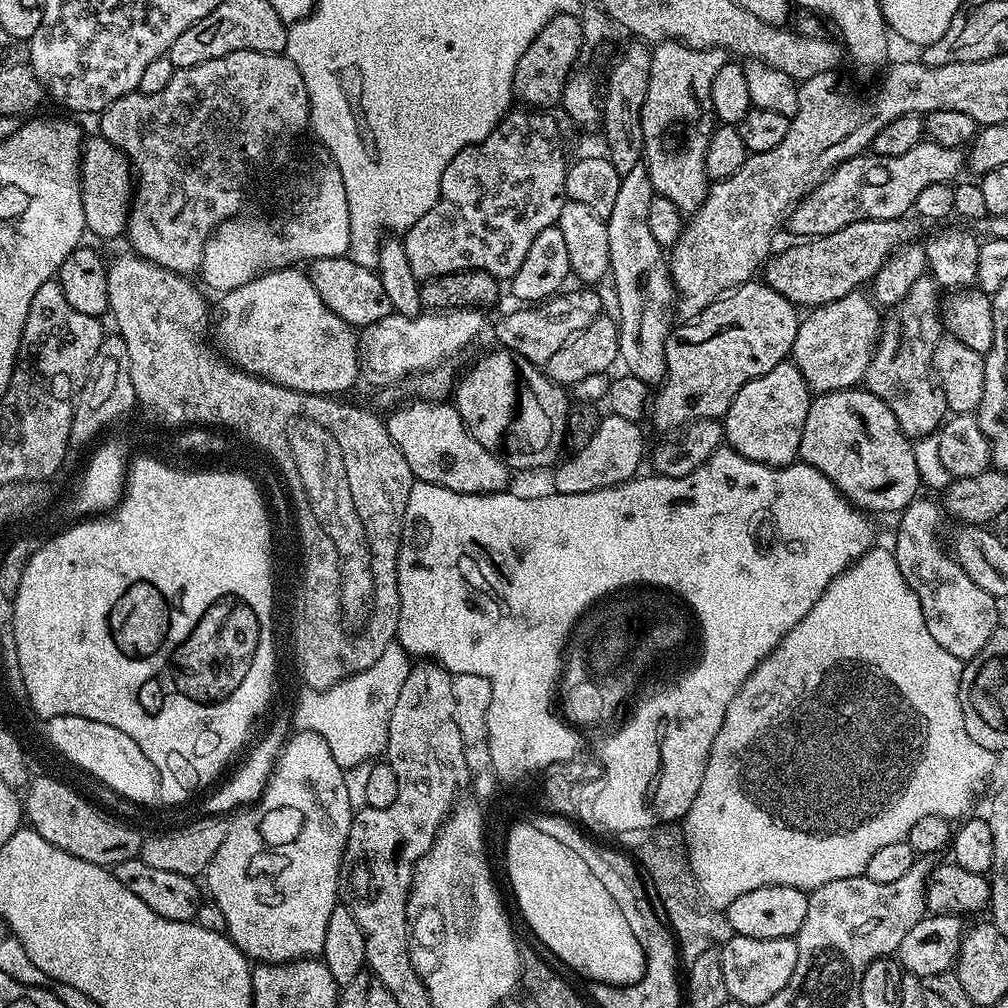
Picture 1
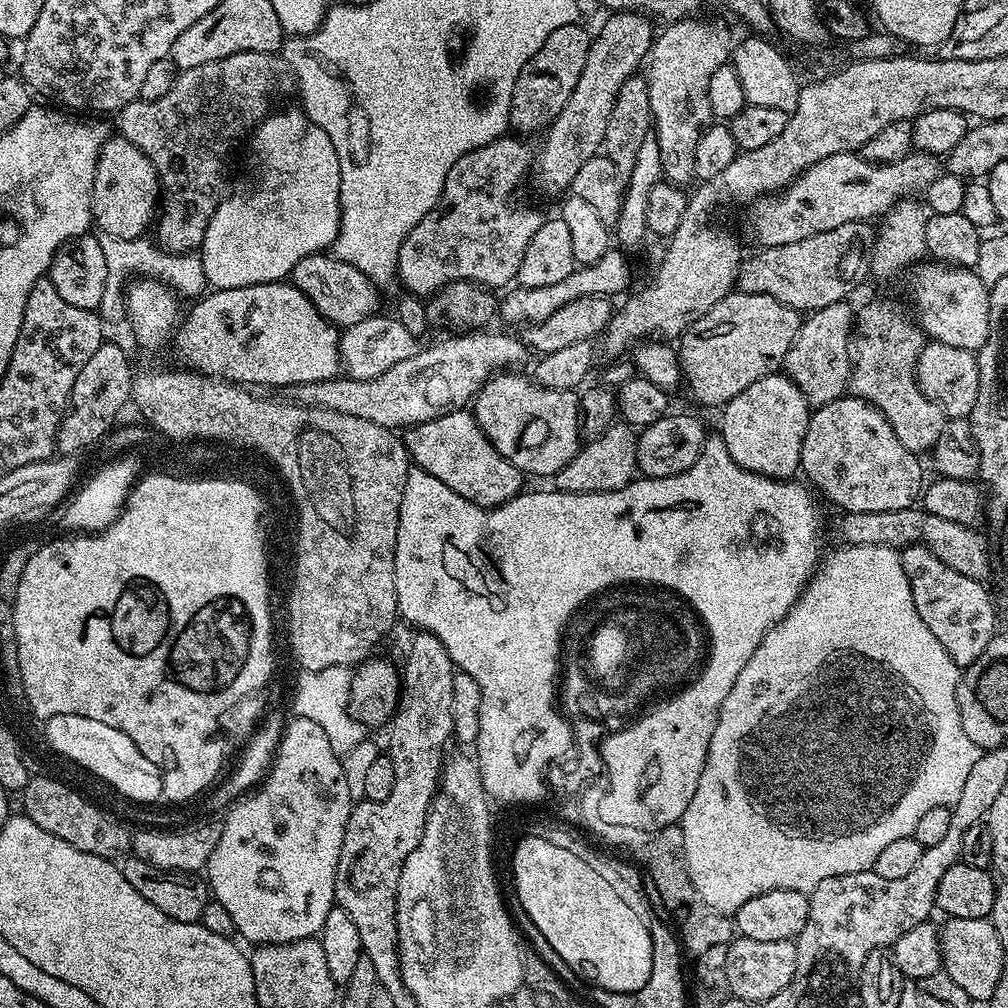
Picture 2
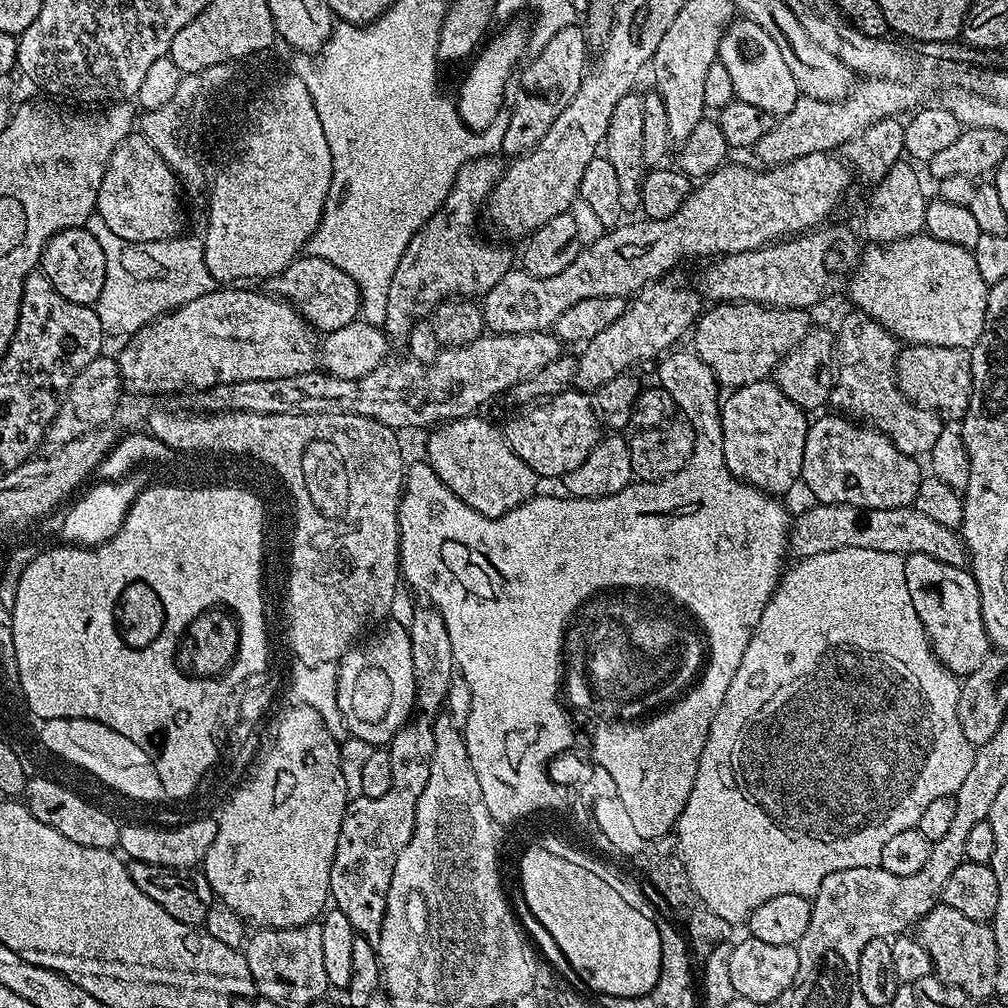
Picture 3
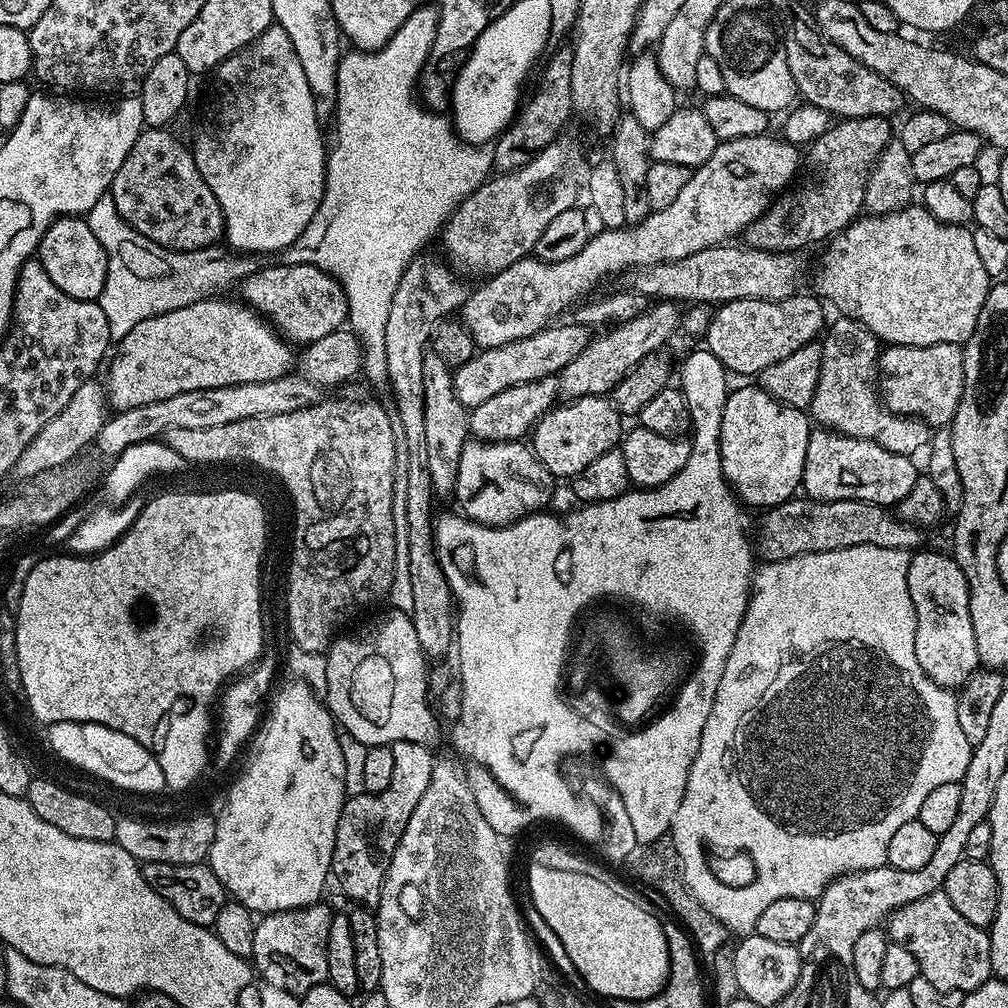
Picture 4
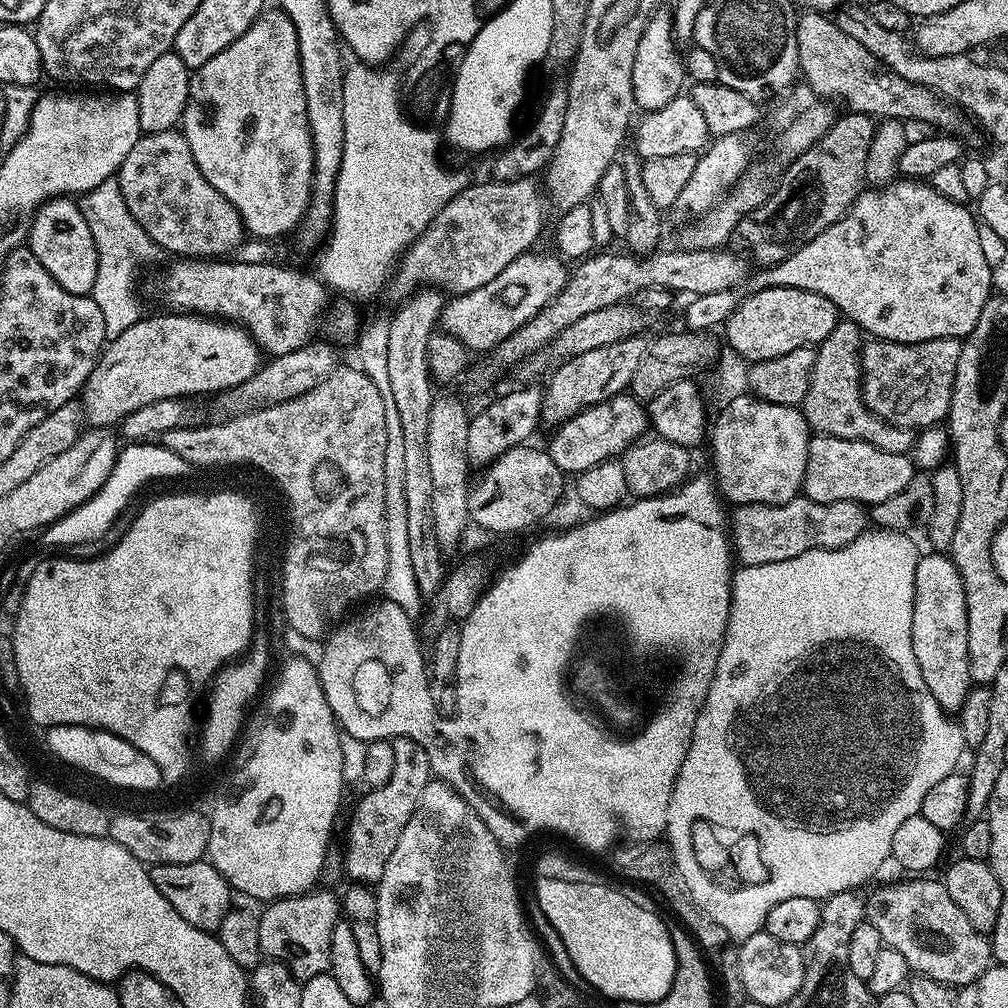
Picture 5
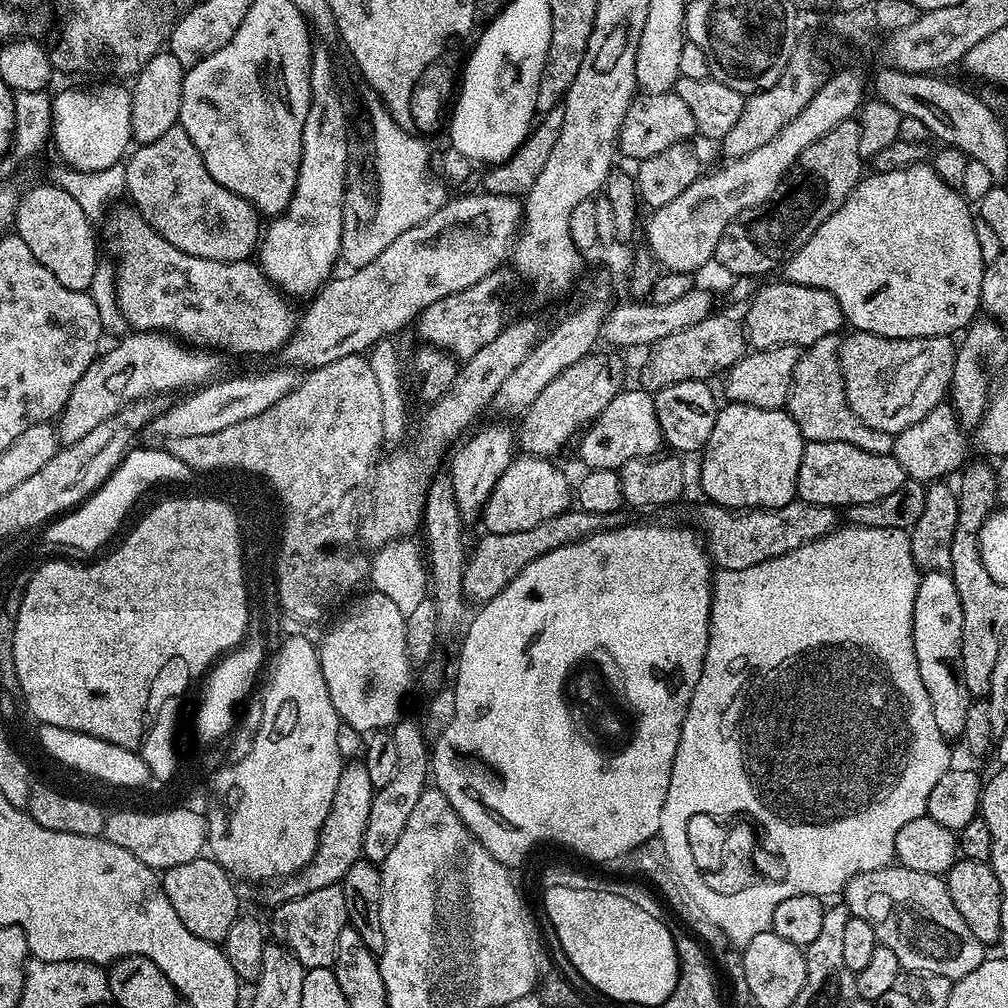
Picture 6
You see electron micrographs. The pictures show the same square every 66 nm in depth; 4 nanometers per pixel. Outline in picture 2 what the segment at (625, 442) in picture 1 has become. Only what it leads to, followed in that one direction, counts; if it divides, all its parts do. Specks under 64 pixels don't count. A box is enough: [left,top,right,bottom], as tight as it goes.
[554,422,638,494]

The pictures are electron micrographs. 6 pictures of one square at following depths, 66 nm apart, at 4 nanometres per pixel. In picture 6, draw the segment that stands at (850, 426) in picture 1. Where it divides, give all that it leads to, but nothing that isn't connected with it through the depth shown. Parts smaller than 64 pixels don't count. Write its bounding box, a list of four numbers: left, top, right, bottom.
[796,442,905,510]

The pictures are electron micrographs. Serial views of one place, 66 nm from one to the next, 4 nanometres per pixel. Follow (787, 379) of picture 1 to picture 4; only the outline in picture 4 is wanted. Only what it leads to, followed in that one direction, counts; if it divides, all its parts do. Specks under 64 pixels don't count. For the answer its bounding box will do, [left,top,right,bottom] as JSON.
[720,386,812,510]

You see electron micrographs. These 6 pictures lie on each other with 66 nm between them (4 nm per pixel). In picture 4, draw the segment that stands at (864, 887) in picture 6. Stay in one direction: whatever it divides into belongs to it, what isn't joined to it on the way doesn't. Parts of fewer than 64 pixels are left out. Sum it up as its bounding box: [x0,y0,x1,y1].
[886,890,993,994]

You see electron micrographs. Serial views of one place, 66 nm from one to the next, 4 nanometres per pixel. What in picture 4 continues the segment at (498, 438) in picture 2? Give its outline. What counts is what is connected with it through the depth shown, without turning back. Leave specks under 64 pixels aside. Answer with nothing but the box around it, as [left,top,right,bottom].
[530,396,626,478]

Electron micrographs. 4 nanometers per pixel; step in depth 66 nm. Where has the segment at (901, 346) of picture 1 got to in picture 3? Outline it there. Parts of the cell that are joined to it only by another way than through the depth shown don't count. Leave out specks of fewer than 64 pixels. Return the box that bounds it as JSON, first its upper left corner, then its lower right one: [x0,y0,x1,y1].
[830,310,945,458]

